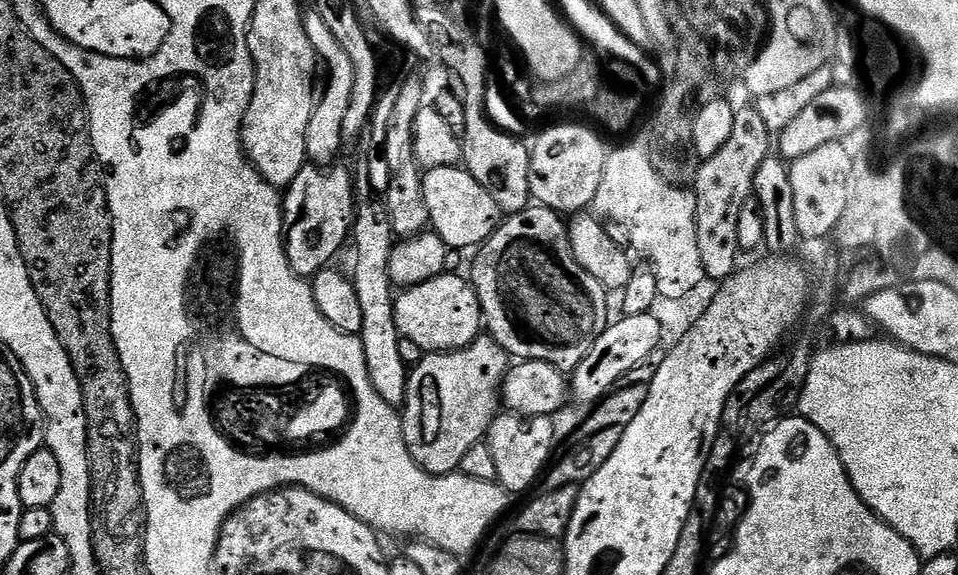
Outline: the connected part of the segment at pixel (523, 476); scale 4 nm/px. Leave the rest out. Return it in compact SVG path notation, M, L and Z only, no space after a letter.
M500 414L488 427L486 442L490 446L490 454L494 454L498 483L505 493L524 492L536 479L536 483L541 479L553 459L552 443L556 440L556 428L552 423L554 420L550 416Z

